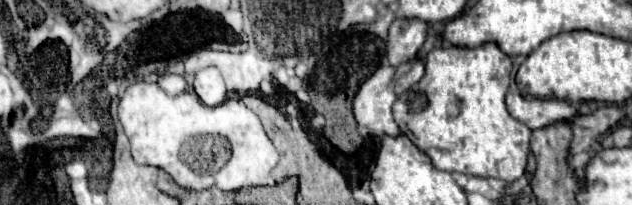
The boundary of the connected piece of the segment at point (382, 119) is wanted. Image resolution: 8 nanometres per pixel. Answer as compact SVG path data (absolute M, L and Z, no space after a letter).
M379 67L359 89L355 101L353 101L353 111L355 119L361 127L371 129L375 135L391 135L397 137L401 135L397 123L393 121L391 107L395 103L395 91L393 85L395 81L407 73L405 67Z

